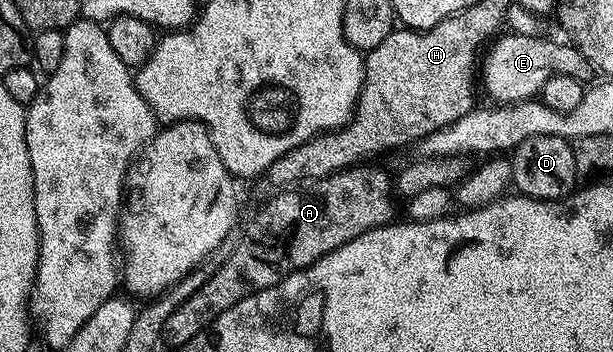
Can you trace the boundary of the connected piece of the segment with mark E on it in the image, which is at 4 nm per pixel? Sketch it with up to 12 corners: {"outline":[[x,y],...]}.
{"outline":[[503,35],[484,60],[497,103],[535,97],[554,75],[588,82],[578,48]]}

